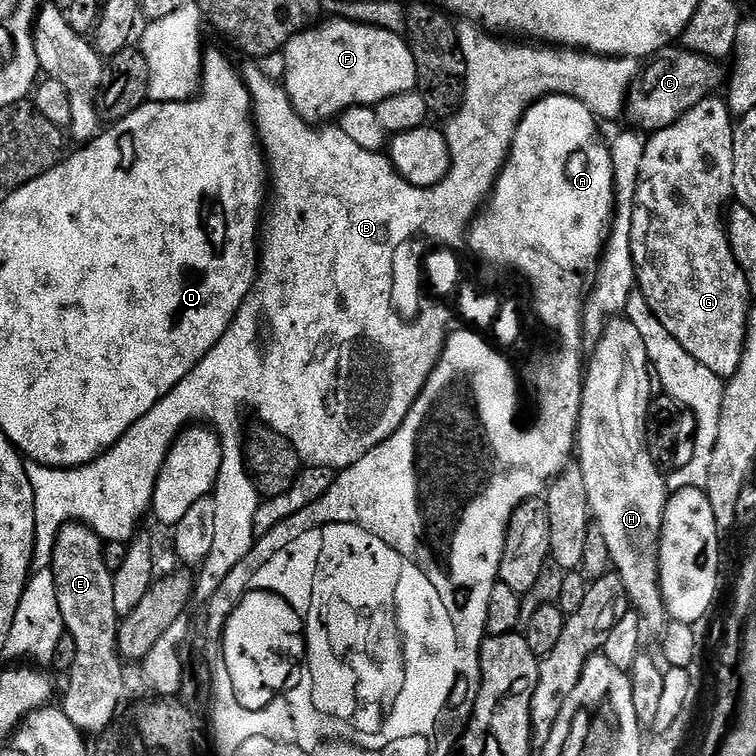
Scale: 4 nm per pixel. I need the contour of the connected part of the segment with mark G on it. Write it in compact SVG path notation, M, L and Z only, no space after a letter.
M706 96L675 123L653 131L651 136L643 145L636 211L633 214L632 250L638 286L648 296L657 316L666 321L669 331L683 347L717 375L731 378L744 357L750 315L747 310L750 295L748 277L732 253L726 227L726 204L736 191L734 117L723 97Z

